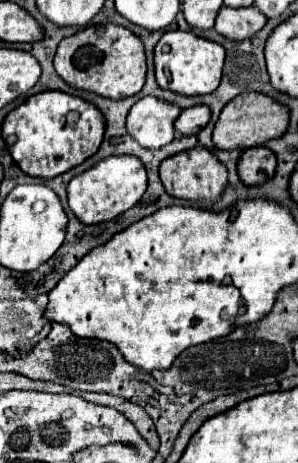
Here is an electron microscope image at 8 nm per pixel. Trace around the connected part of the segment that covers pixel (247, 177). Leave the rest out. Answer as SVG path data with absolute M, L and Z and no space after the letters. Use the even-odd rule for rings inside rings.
M268 148L244 150L238 160L238 176L246 186L260 186L276 172L276 156Z

